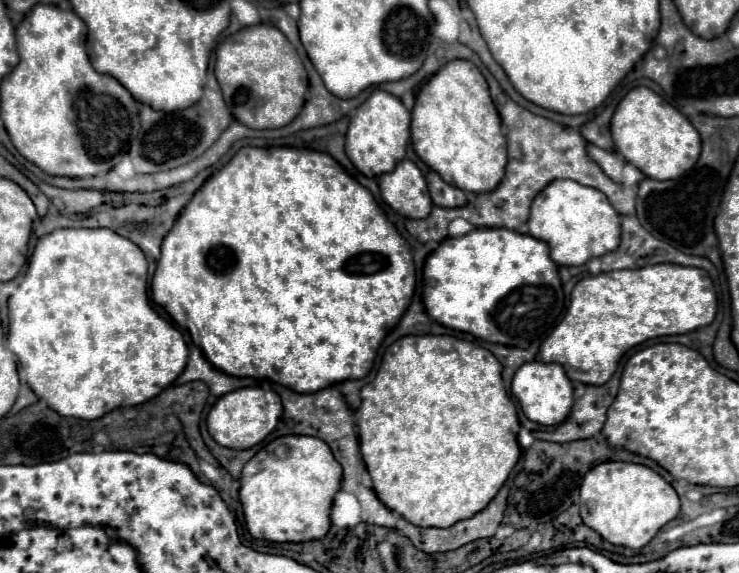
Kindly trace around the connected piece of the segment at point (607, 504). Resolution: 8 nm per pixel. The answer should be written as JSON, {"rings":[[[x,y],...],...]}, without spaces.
{"rings":[[[601,462],[581,482],[581,518],[607,542],[627,548],[645,546],[669,520],[679,514],[675,488],[655,470],[633,462]]]}

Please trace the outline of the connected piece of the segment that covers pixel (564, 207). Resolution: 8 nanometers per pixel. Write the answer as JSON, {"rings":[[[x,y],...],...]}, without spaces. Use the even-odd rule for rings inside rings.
{"rings":[[[553,180],[531,204],[529,234],[549,244],[551,258],[559,266],[581,266],[591,258],[617,250],[621,244],[621,218],[607,196],[595,188],[581,186],[575,180]]]}

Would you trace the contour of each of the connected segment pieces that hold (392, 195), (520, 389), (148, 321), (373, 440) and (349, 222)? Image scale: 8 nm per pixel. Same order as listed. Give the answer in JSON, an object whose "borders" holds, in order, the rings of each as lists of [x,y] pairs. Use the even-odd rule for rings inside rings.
{"borders":[[[[401,160],[389,174],[379,176],[383,200],[401,216],[427,218],[433,202],[421,170],[411,160]]],[[[539,360],[523,364],[513,376],[511,392],[519,400],[525,416],[543,426],[561,424],[573,406],[573,384],[567,378],[565,370],[561,370],[557,364],[545,364]]],[[[59,228],[39,238],[37,246],[28,261],[25,278],[19,286],[19,290],[9,298],[9,334],[7,334],[7,346],[19,360],[19,374],[21,382],[29,384],[31,390],[49,404],[51,410],[55,410],[61,416],[73,416],[83,420],[95,420],[103,414],[143,404],[151,398],[155,398],[159,392],[163,392],[185,368],[187,364],[187,344],[183,340],[183,334],[173,328],[171,322],[161,318],[155,308],[149,304],[147,298],[147,260],[139,246],[135,246],[131,240],[115,234],[107,228]]],[[[431,334],[429,336],[403,336],[387,348],[387,352],[383,354],[383,364],[381,364],[375,380],[361,388],[361,406],[357,410],[361,456],[369,470],[369,476],[373,480],[373,490],[387,508],[403,514],[403,518],[413,522],[415,526],[449,528],[455,522],[471,518],[473,514],[481,512],[495,498],[495,494],[507,480],[509,472],[517,464],[522,452],[520,445],[517,444],[517,432],[519,432],[517,408],[508,392],[505,392],[501,370],[503,368],[501,368],[499,360],[489,350],[485,350],[473,342],[453,338],[453,336],[431,336]]],[[[241,148],[229,164],[213,174],[183,208],[177,222],[161,244],[161,258],[151,282],[153,302],[159,304],[177,326],[185,328],[193,342],[203,350],[207,360],[221,372],[237,378],[267,378],[295,392],[319,392],[343,380],[365,378],[373,366],[377,350],[389,330],[401,320],[415,290],[413,256],[387,220],[383,210],[373,200],[371,192],[353,180],[329,154],[307,148]]]]}

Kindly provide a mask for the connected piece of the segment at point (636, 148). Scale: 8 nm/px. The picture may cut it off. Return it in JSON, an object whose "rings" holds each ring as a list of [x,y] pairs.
{"rings":[[[645,86],[633,88],[619,102],[611,118],[611,136],[617,152],[653,180],[679,178],[697,162],[701,152],[701,138],[693,124],[659,94]]]}

